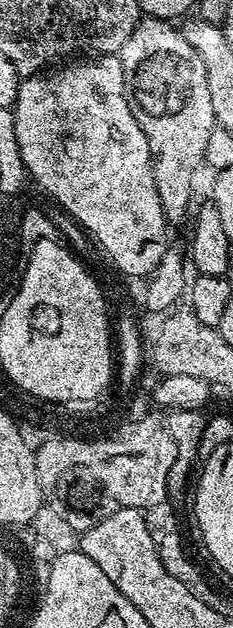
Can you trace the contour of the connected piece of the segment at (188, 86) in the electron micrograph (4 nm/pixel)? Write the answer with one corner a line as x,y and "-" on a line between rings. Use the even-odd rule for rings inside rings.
142,18
119,53
125,85
131,92
137,120
151,149
155,189
169,225
183,222
189,211
193,182
197,170
205,163
207,141
217,123
211,109
211,89
207,89
203,57
173,27
176,26
167,19

